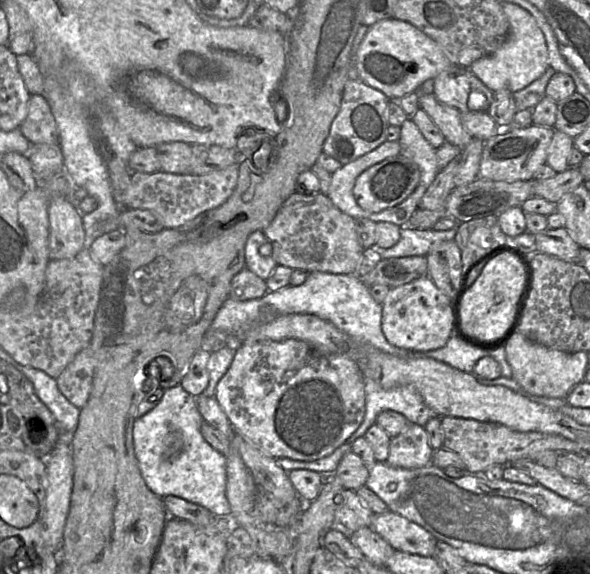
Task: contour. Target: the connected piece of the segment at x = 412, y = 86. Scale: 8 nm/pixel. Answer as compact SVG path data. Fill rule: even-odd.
M388 18L368 27L353 64L359 79L383 92L390 100L416 92L427 79L457 66L450 62L436 41L409 22Z

